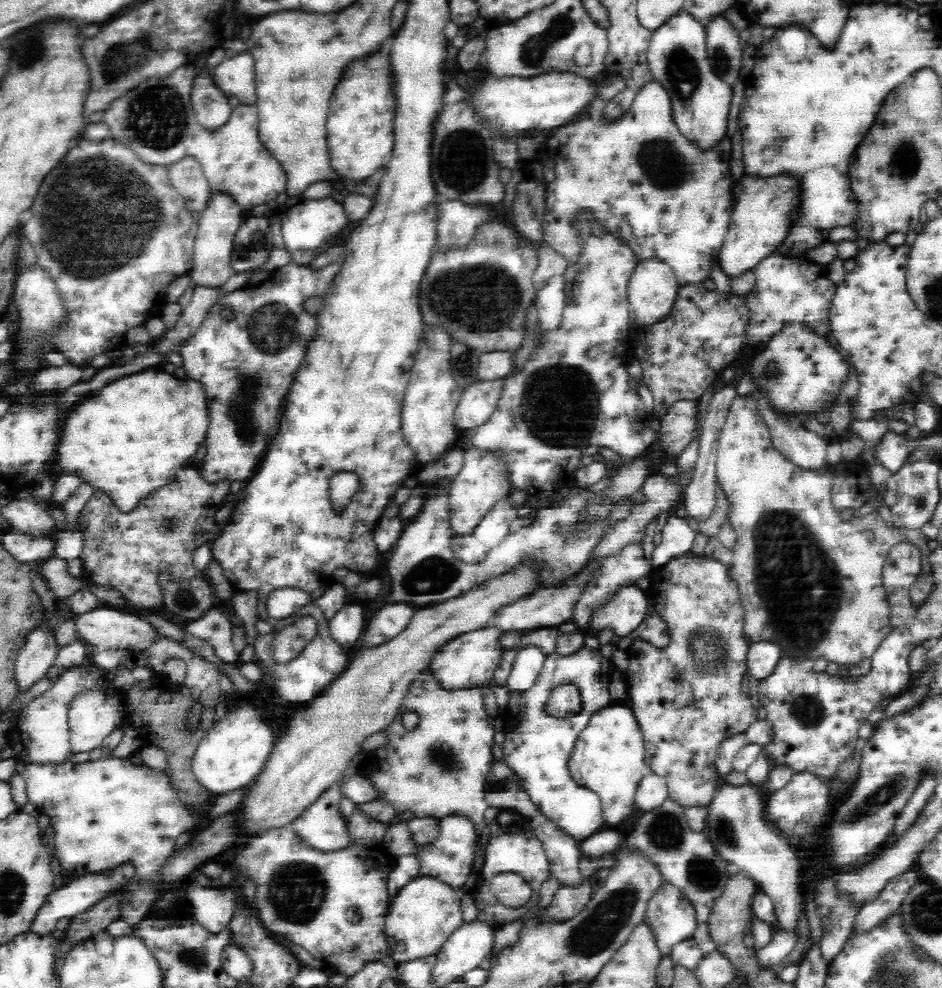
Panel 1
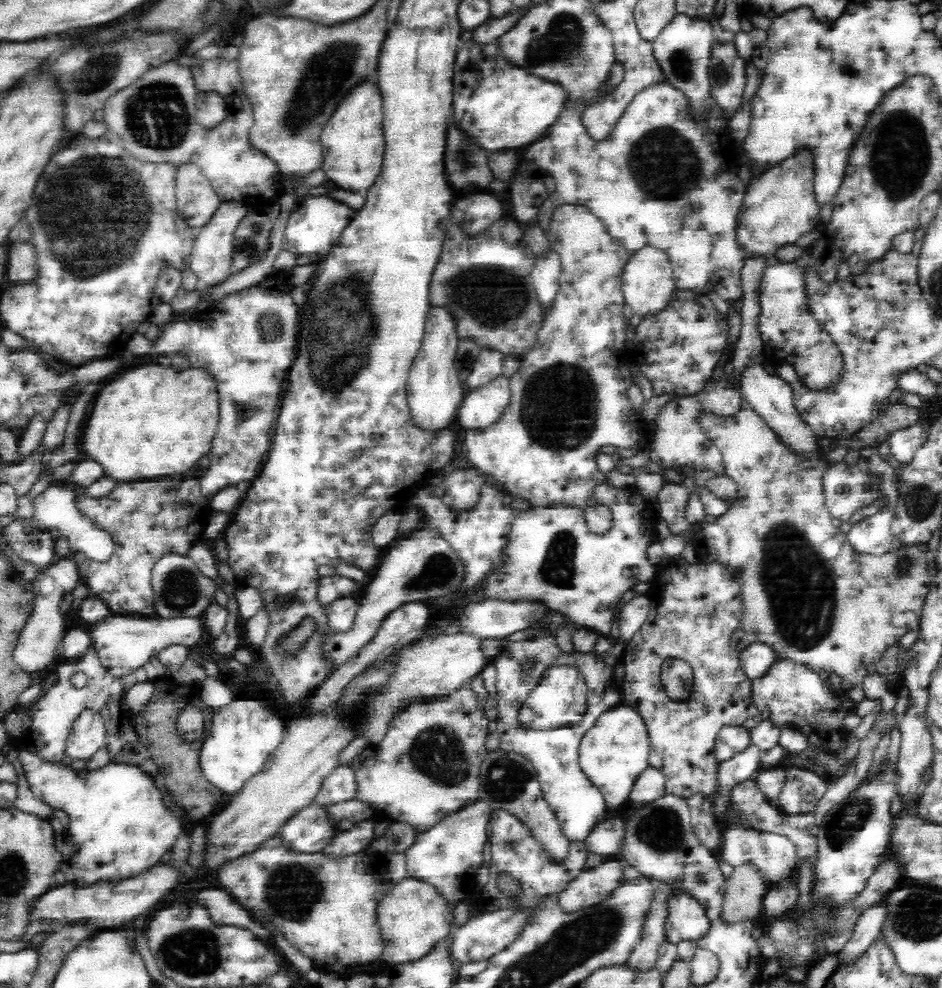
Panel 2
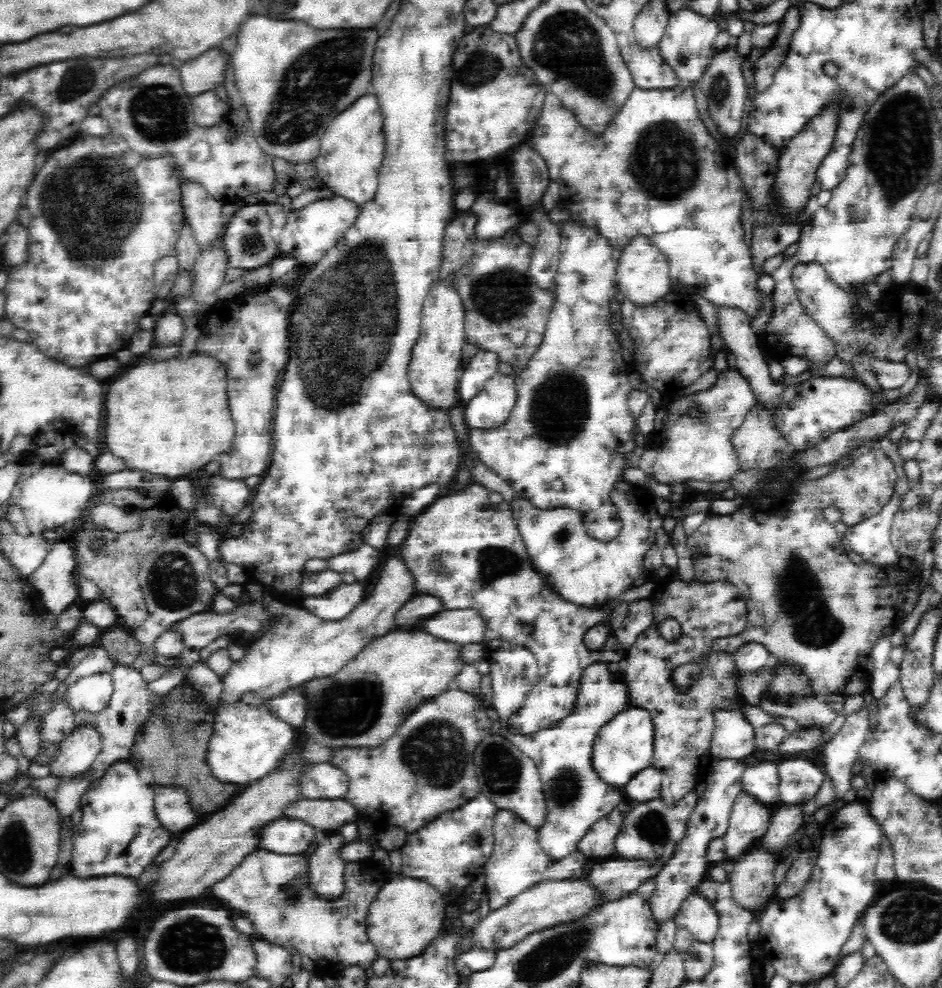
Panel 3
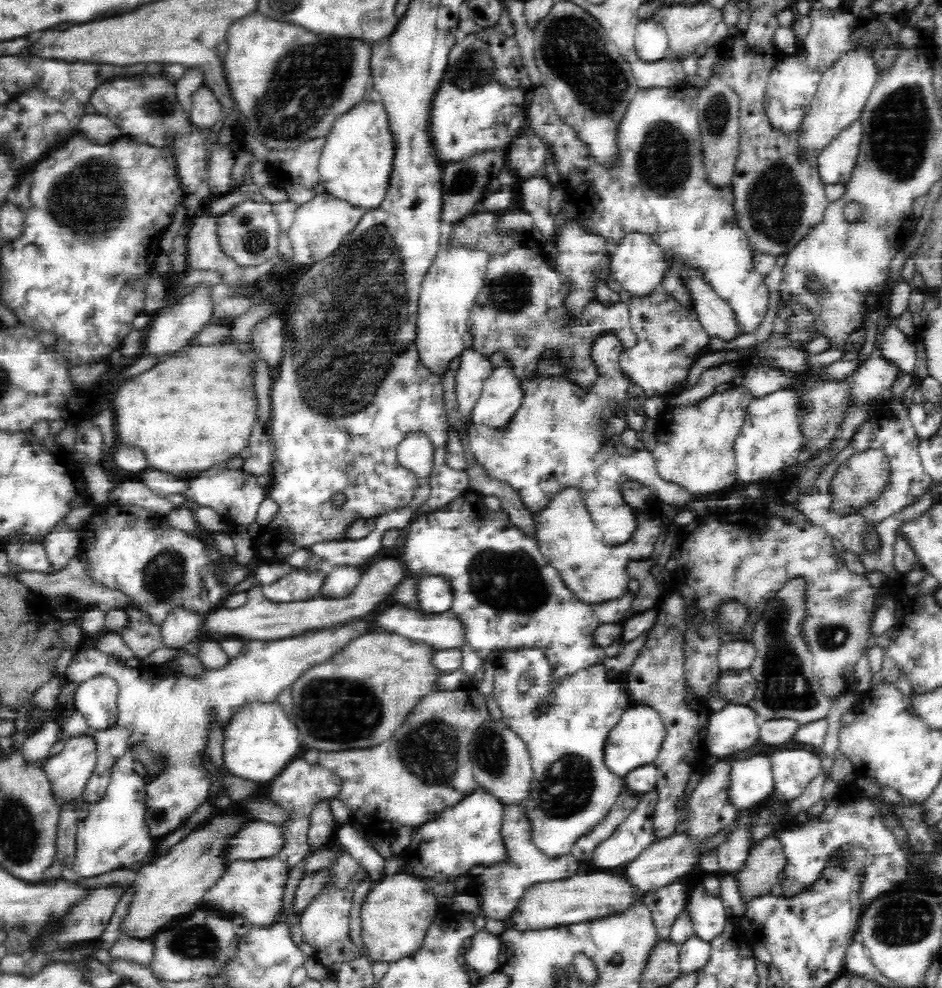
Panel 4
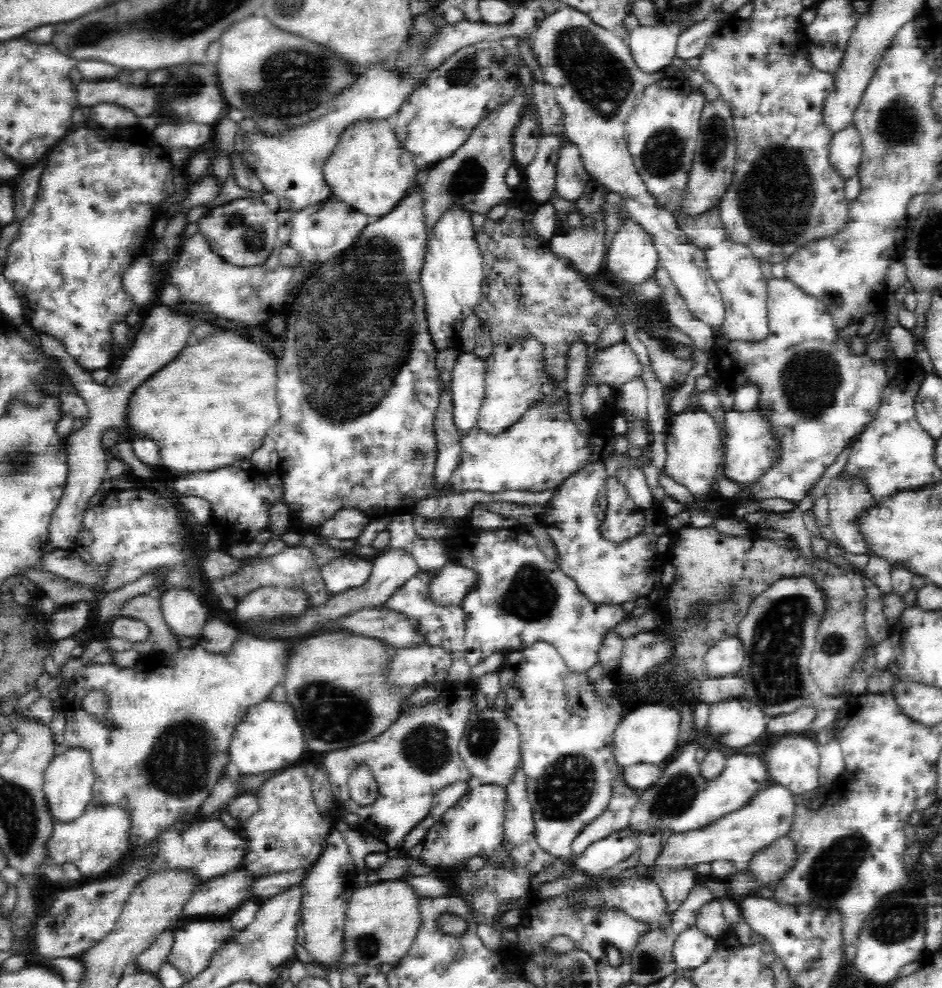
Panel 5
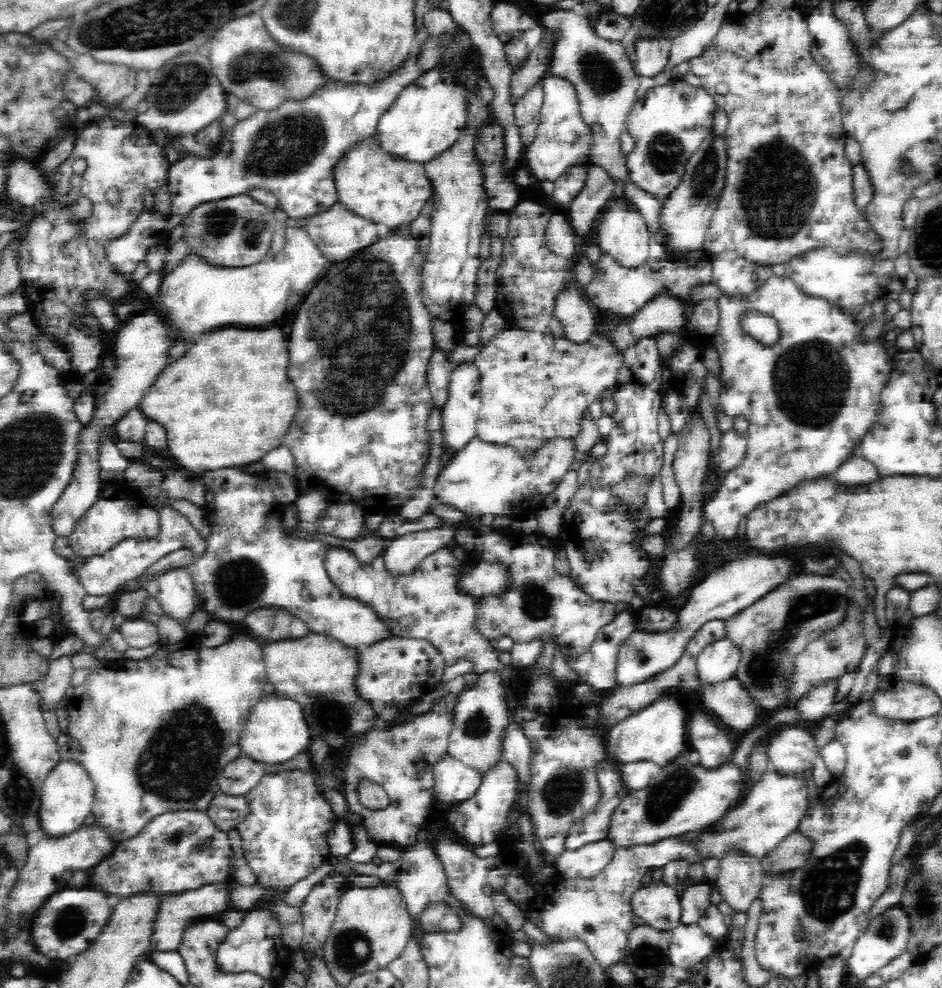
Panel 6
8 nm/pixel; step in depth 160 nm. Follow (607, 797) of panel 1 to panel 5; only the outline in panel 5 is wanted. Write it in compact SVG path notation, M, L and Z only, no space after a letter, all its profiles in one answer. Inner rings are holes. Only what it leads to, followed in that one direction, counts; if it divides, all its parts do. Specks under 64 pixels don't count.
M645 701L636 707L626 711L624 718L620 720L617 728L613 732L612 752L618 766L626 768L636 763L646 763L651 765L664 766L672 760L672 754L678 749L678 740L682 723L682 712L678 705Z

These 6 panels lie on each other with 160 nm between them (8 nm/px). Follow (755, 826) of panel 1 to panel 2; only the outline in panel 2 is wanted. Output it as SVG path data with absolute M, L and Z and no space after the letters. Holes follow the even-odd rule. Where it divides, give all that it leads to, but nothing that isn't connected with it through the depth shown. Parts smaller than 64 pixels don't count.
M729 813L727 824L722 828L722 846L718 857L724 859L730 866L736 868L741 864L754 863L760 869L766 880L774 886L786 879L792 878L797 872L800 859L797 857L795 844L784 833L764 833L755 830L744 830L739 826L737 818Z

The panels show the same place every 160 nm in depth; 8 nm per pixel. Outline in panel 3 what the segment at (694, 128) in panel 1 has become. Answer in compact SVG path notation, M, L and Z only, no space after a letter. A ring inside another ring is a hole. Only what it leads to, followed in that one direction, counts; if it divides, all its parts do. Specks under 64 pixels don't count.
M684 7L669 14L668 26L658 42L657 49L662 53L664 62L674 69L681 84L691 86L700 82L705 68L708 68L715 55L712 43L718 32L720 29L716 17L706 17Z

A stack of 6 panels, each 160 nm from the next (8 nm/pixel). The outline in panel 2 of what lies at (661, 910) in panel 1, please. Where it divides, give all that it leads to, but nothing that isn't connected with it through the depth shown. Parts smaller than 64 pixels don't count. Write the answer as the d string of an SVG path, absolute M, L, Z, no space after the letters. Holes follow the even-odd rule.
M688 893L672 896L668 904L666 920L666 940L678 944L681 940L697 942L706 937L711 924L707 912L692 895Z

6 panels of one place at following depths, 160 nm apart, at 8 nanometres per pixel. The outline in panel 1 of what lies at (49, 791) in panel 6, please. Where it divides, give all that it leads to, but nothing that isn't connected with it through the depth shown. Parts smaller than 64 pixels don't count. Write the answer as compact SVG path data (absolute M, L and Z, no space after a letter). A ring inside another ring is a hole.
M101 688L97 692L88 691L76 695L69 711L69 743L71 753L92 752L100 746L104 739L114 730L122 726L122 718L126 714L122 694L106 694Z

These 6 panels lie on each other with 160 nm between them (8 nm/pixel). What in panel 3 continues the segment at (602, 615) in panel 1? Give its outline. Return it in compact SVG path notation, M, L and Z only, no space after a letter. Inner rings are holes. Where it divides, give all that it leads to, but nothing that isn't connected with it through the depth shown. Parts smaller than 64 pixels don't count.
M649 599L637 600L627 610L621 626L612 632L618 640L618 651L624 652L633 648L636 640L654 624L654 609Z

